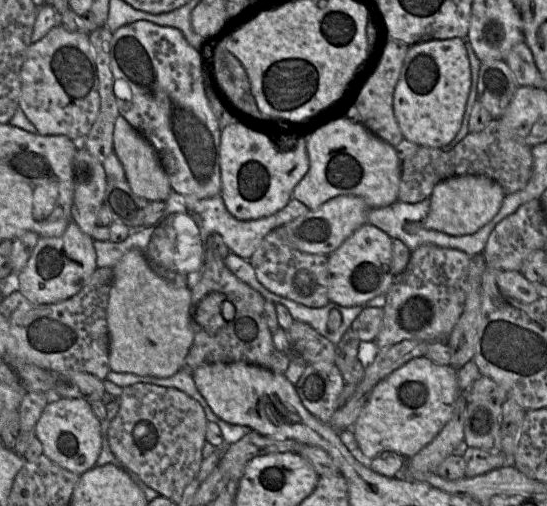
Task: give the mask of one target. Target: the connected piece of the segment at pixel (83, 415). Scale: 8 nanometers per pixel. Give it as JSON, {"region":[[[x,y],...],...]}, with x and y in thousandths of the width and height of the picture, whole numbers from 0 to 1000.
{"region":[[[110,787],[80,806],[62,848],[79,883],[79,899],[113,925],[148,939],[170,925],[186,885],[185,832],[152,789]]]}

